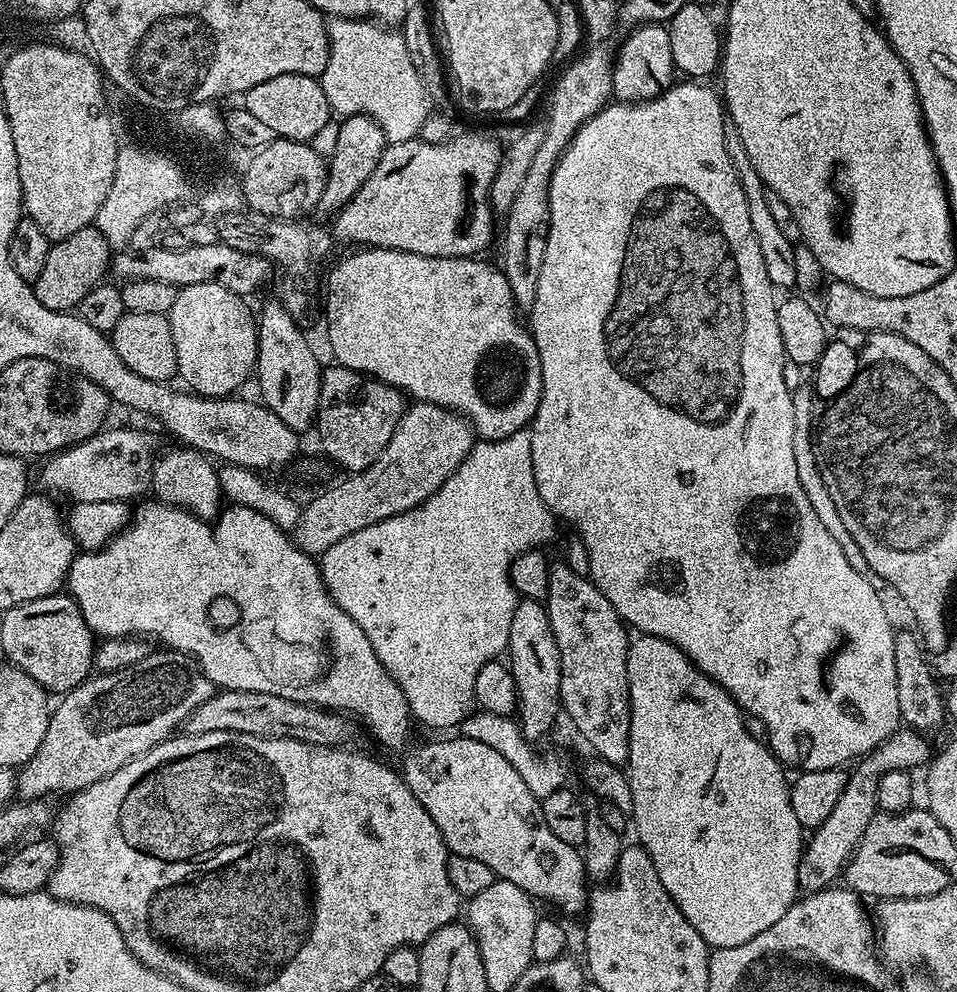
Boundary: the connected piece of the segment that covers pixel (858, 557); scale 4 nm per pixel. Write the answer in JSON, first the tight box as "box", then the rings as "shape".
{"box":[792,383,882,589],"shape":[[[811,383],[795,385],[792,388],[792,401],[794,402],[794,462],[798,466],[798,482],[802,482],[802,490],[806,490],[806,498],[810,498],[810,506],[814,506],[814,514],[818,514],[822,526],[826,526],[826,531],[834,537],[834,542],[838,542],[838,546],[842,546],[842,554],[846,554],[846,562],[850,562],[850,566],[854,566],[854,570],[858,570],[858,574],[862,574],[862,578],[866,578],[866,582],[870,582],[870,586],[879,589],[882,584],[880,576],[874,574],[874,570],[870,570],[870,562],[866,562],[866,557],[862,554],[858,542],[854,542],[854,538],[850,538],[850,530],[846,530],[842,518],[838,518],[838,510],[834,507],[833,500],[830,499],[830,490],[826,490],[826,482],[822,482],[822,470],[818,470],[818,462],[814,458],[814,446],[812,445],[813,399],[814,388]]]}

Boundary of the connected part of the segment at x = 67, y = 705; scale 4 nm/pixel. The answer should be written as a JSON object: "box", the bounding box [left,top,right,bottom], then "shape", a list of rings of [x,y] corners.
{"box":[16,650,214,800],"shape":[[[171,650],[149,651],[134,666],[126,666],[117,672],[101,672],[89,675],[88,679],[74,690],[59,697],[60,705],[51,709],[49,726],[42,746],[38,746],[34,758],[16,772],[16,796],[20,800],[39,800],[47,792],[71,794],[81,792],[86,786],[114,774],[126,762],[161,744],[187,721],[188,716],[214,691],[211,678],[199,664],[185,652]]]}

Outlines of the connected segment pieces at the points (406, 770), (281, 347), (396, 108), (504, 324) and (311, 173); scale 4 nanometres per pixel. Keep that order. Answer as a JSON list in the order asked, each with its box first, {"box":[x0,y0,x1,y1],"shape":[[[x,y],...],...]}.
[{"box":[398,735,590,916],"shape":[[[475,735],[464,736],[461,740],[436,740],[433,744],[410,749],[404,761],[398,764],[398,771],[404,777],[410,794],[422,802],[422,810],[434,818],[434,826],[438,826],[451,855],[486,862],[499,879],[514,882],[514,886],[529,896],[537,901],[546,900],[568,916],[576,916],[579,912],[581,915],[587,909],[590,881],[584,871],[581,849],[562,842],[562,838],[550,831],[550,826],[546,826],[542,818],[540,801],[530,792],[518,771],[493,747],[486,746]]]},{"box":[254,302,322,430],"shape":[[[273,302],[258,312],[258,347],[254,380],[260,383],[264,407],[269,408],[286,426],[303,430],[311,429],[316,419],[320,397],[320,373],[322,364],[316,361],[316,352],[308,345],[290,314],[279,302]]]},{"box":[318,18,434,144],"shape":[[[336,18],[328,24],[328,61],[326,70],[318,77],[326,102],[337,117],[368,116],[382,130],[388,144],[397,144],[414,140],[420,136],[420,130],[428,117],[433,115],[434,105],[428,98],[428,91],[410,62],[410,53],[399,31],[371,20],[346,20]]]},{"box":[326,247,542,440],"shape":[[[365,247],[363,250],[352,250],[349,256],[344,256],[332,269],[328,272],[328,288],[326,284],[326,320],[328,316],[328,344],[332,347],[331,359],[337,364],[346,366],[355,372],[362,372],[365,376],[373,376],[375,380],[386,382],[390,386],[399,388],[401,392],[407,394],[413,401],[423,402],[426,404],[437,404],[443,408],[449,408],[452,412],[458,412],[469,424],[472,425],[475,435],[485,440],[501,440],[510,434],[514,434],[518,430],[528,428],[533,418],[536,417],[536,411],[540,405],[540,395],[542,394],[542,362],[538,358],[538,346],[534,342],[529,325],[520,321],[521,313],[518,311],[512,291],[510,290],[510,282],[506,282],[504,273],[500,271],[495,263],[487,264],[486,261],[480,260],[484,258],[473,258],[470,256],[455,256],[454,258],[430,258],[422,254],[410,254],[409,252],[399,252],[393,248],[370,248]]]},{"box":[242,138,328,221],"shape":[[[277,138],[261,148],[251,158],[248,169],[242,172],[245,201],[254,211],[295,221],[315,209],[326,186],[328,166],[325,157],[312,149],[311,143],[303,140]]]}]

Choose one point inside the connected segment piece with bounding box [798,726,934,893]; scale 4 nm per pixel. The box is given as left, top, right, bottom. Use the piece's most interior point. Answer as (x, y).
(825, 857)

